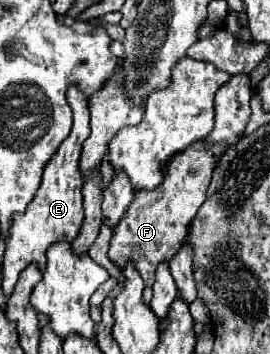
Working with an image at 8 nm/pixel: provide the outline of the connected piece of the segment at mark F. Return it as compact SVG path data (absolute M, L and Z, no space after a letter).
M204 140L188 146L188 150L176 154L168 162L164 182L152 192L134 192L134 202L128 206L126 216L114 228L110 240L108 258L118 267L123 268L129 260L140 272L146 286L154 284L154 272L160 262L170 260L180 248L188 226L196 216L198 208L206 200L214 164L226 146L208 146Z

